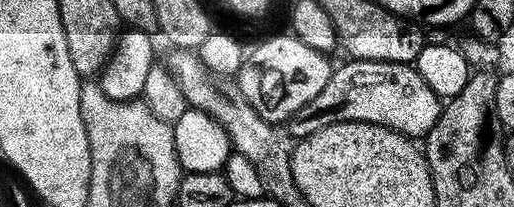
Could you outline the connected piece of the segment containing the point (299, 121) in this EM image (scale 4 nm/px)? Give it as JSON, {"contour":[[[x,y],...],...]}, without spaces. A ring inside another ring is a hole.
{"contour":[[[357,59],[345,62],[334,69],[331,80],[315,99],[309,100],[285,124],[292,139],[305,138],[325,126],[345,121],[374,123],[410,138],[423,138],[432,130],[441,114],[443,102],[412,63]]]}

